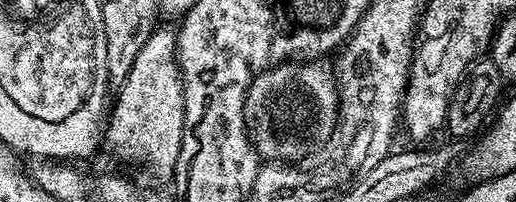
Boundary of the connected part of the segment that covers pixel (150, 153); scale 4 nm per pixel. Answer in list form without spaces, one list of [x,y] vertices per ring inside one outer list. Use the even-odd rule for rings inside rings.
[[[155,28],[148,43],[140,47],[140,55],[128,71],[128,79],[117,90],[118,102],[113,102],[104,129],[104,141],[118,157],[146,161],[159,177],[169,182],[174,175],[176,159],[180,159],[180,143],[184,143],[184,91],[182,69],[178,65],[178,38],[175,30]]]

